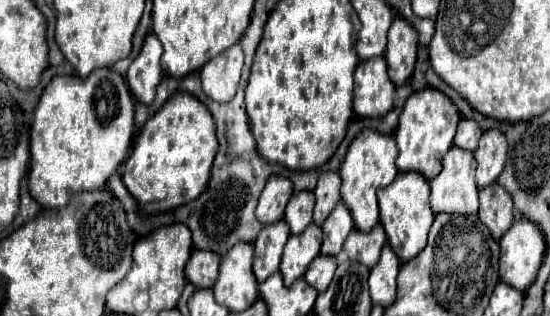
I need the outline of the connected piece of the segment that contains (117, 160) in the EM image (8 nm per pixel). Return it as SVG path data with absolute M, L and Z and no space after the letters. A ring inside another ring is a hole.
M113 68L93 70L87 78L55 76L33 114L31 196L43 208L63 208L77 192L101 190L131 150L133 114L133 96L127 82Z

